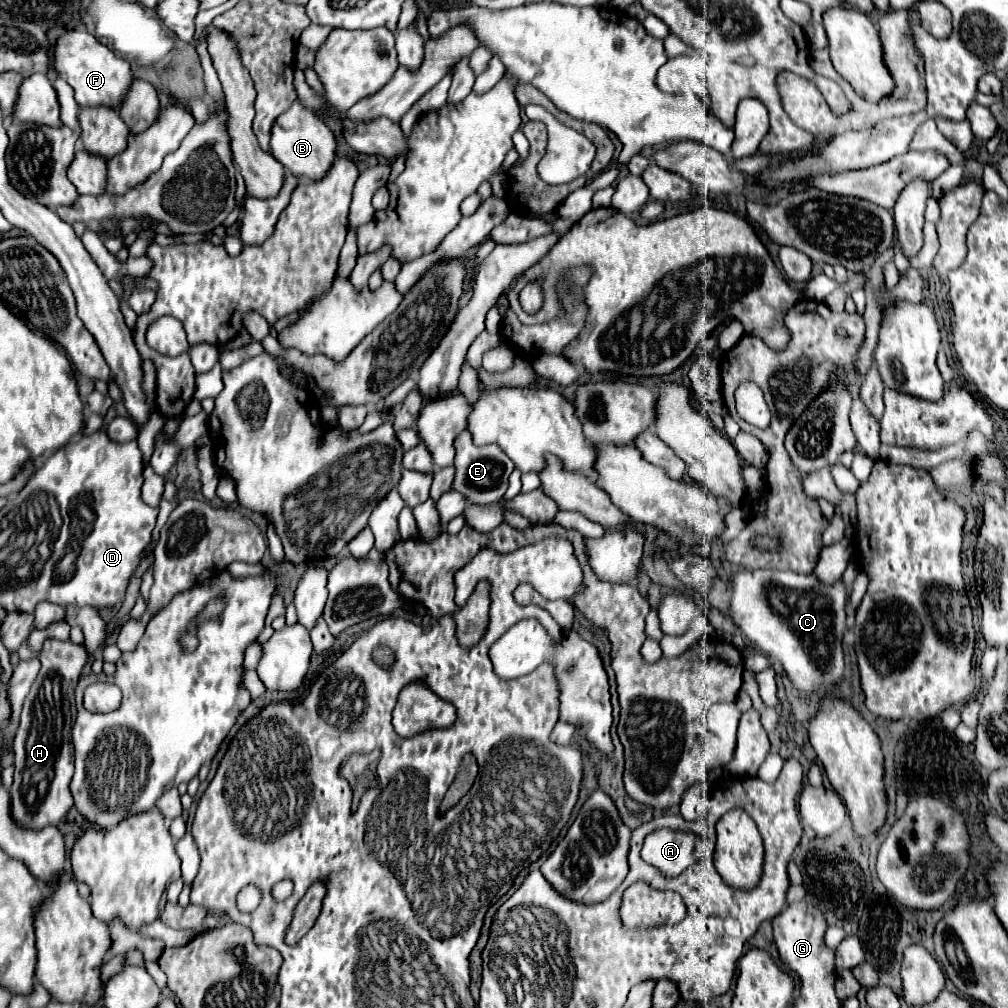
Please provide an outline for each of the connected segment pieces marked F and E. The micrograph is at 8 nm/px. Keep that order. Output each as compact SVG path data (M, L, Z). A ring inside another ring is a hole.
M76 29L66 31L56 39L52 51L52 69L58 75L62 75L74 89L74 99L78 101L80 107L96 107L96 105L116 107L132 81L132 71L126 59L118 57L112 49L102 45L88 31Z
M462 431L456 437L454 447L456 447L456 457L454 457L456 475L452 481L452 489L460 491L468 505L492 505L502 501L508 489L508 477L514 469L512 459L508 459L508 455L498 445L484 445L484 447L474 445L472 435L468 431Z

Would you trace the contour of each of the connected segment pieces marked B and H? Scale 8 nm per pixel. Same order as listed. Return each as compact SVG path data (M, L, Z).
M298 101L284 115L276 119L272 127L270 147L274 159L278 159L288 173L292 173L296 179L306 179L306 181L320 181L322 177L326 177L328 169L334 165L336 159L334 133L328 129L324 121L316 117L312 109L300 107Z
M46 641L40 651L42 669L24 699L20 725L14 735L14 783L10 789L14 819L32 829L58 825L58 821L72 809L72 795L68 783L74 771L72 723L76 715L74 689L84 665L88 663L86 645L68 641Z

